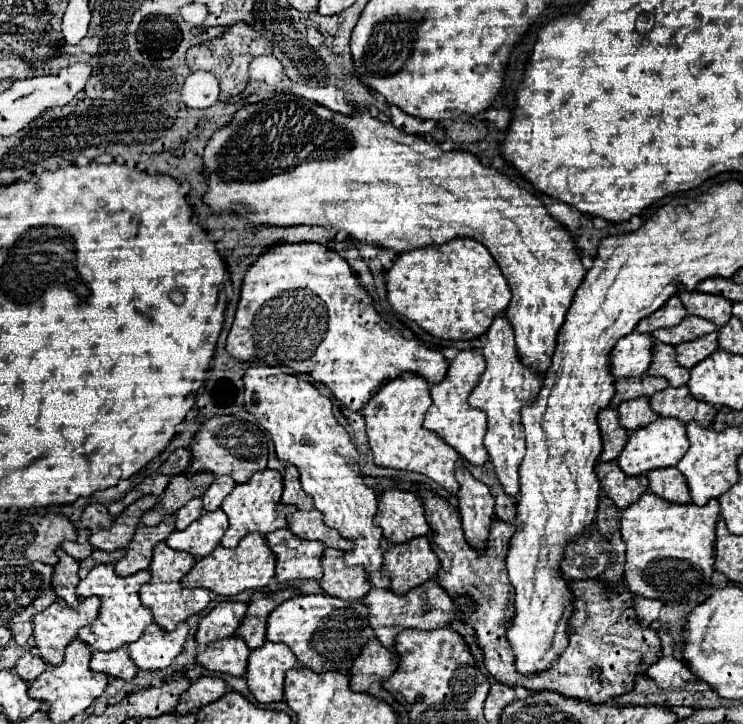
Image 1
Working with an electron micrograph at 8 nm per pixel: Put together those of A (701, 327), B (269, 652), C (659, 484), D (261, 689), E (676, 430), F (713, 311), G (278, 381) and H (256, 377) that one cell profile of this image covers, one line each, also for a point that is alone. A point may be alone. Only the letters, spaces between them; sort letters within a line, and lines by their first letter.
A
B D
C
E
F
G H

